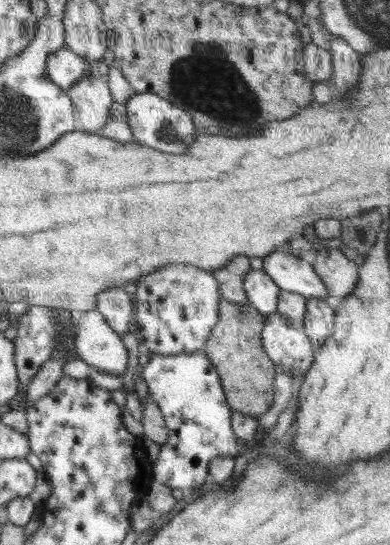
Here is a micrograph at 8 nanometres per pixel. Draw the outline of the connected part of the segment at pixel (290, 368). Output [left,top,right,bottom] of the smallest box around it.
[261,311,314,380]

